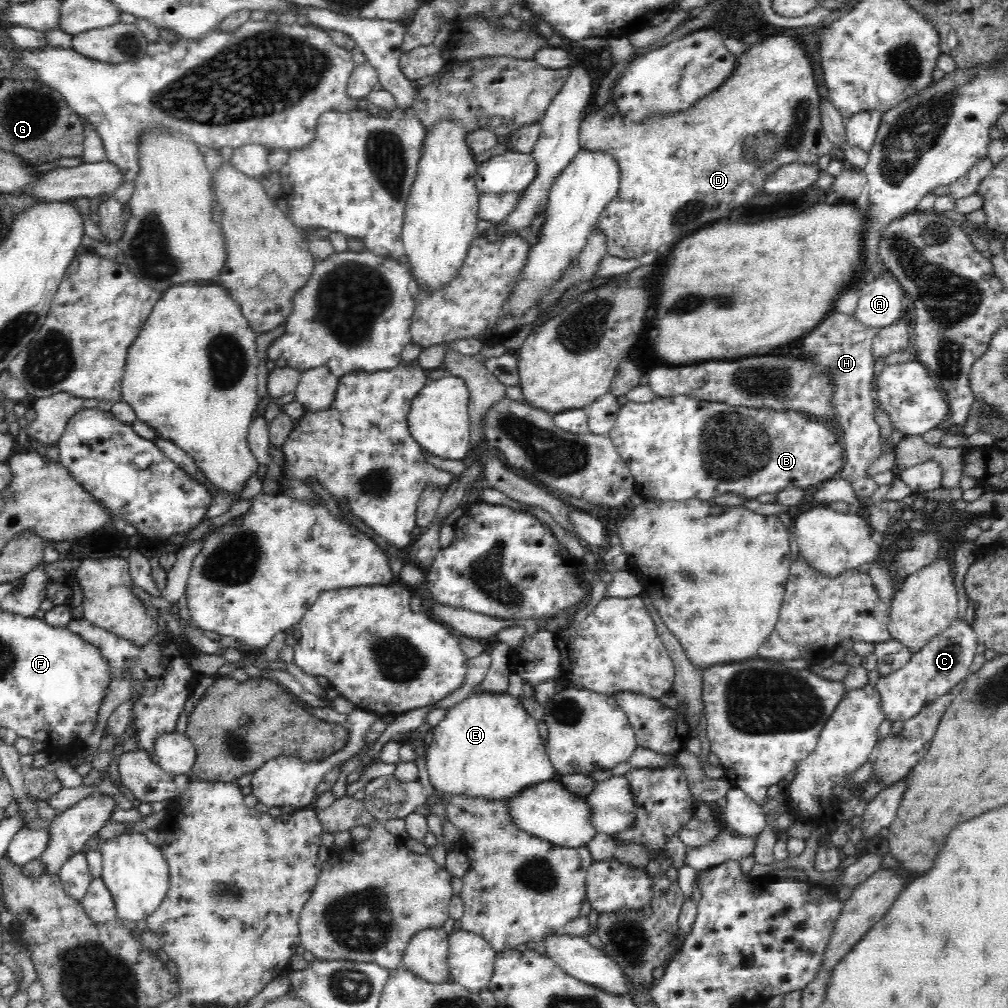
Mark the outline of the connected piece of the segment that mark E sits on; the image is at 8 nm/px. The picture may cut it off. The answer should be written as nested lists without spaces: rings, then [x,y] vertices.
[[[474,689],[464,700],[447,708],[446,715],[433,730],[433,742],[426,753],[426,766],[434,792],[440,795],[441,800],[447,794],[465,794],[506,802],[507,798],[522,794],[531,785],[539,784],[540,781],[553,781],[554,767],[538,735],[538,723],[528,715],[518,697]]]

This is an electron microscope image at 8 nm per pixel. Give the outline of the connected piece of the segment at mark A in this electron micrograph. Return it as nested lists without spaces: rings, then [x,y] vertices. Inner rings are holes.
[[[882,274],[878,280],[861,286],[854,320],[868,328],[890,326],[904,314],[901,306],[904,294],[892,274]]]

